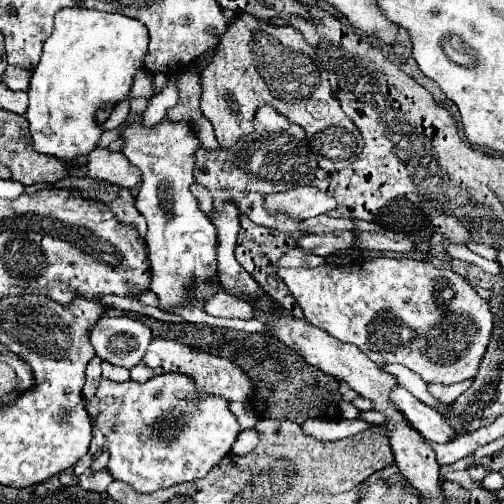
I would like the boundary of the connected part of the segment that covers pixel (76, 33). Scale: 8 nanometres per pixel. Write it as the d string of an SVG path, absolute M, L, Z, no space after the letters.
M65 8L55 14L55 26L51 36L43 44L43 54L33 70L29 84L29 134L33 148L39 154L55 156L67 162L75 162L79 156L87 158L95 148L103 134L103 126L97 120L97 112L111 106L115 108L119 102L131 96L131 86L135 76L143 72L143 58L147 56L149 34L147 26L135 18L127 18L123 14L109 14L99 10L83 10L83 8Z

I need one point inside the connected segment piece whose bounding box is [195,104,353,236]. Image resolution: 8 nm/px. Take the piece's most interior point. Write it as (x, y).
(276, 156)

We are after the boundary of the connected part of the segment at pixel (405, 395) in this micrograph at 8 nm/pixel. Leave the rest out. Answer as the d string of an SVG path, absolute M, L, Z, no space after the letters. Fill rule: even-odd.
M395 388L391 392L391 400L397 410L403 412L403 416L409 420L413 428L421 432L423 438L429 442L451 442L455 438L455 430L445 422L445 418L433 410L431 406L419 402L413 394L409 394L405 388Z

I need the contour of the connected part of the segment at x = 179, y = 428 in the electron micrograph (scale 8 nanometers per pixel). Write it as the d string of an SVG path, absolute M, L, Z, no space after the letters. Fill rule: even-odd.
M166 373L155 376L143 384L129 380L120 383L120 390L115 390L115 384L116 388L117 385L119 387L119 384L111 380L99 382L99 396L93 396L93 400L97 400L95 418L103 414L105 424L99 424L99 430L109 442L109 474L115 480L133 486L137 492L151 494L175 484L203 478L221 458L229 454L235 438L239 436L239 422L237 416L229 410L229 402L223 402L223 398L203 398L203 402L199 402L199 394L195 394L195 382L191 382L187 374Z

